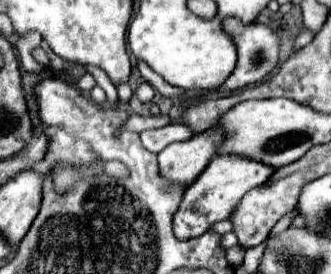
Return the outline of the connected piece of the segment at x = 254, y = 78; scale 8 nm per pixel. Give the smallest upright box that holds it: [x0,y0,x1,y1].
[218,18,280,90]

